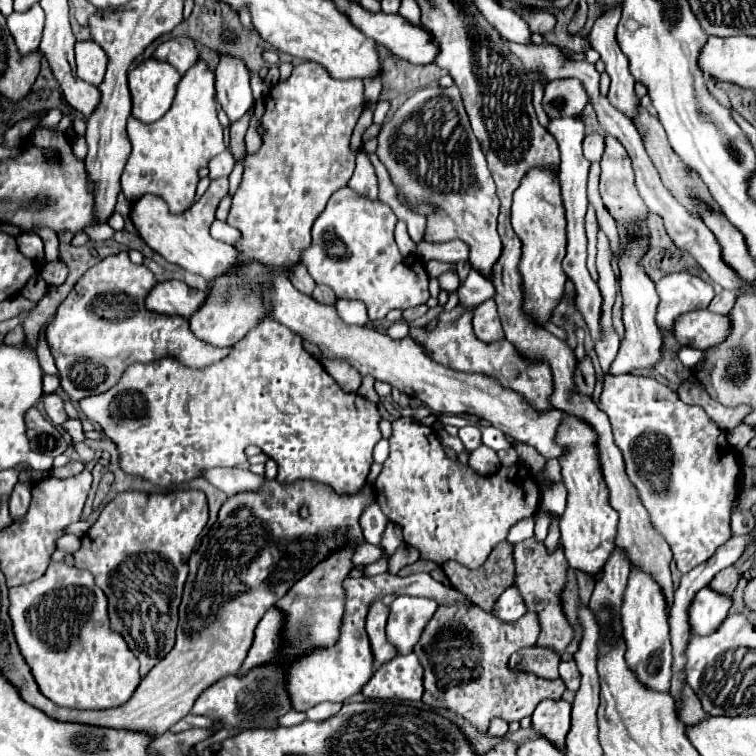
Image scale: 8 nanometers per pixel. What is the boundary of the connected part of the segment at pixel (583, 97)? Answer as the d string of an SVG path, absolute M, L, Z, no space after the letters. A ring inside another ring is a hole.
M561 78L553 80L545 86L543 108L549 118L563 116L579 116L587 106L589 96L577 78Z

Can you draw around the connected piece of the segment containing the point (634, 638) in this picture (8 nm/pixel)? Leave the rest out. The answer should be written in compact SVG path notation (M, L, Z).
M633 570L629 574L629 584L625 592L625 602L621 608L621 622L623 622L623 638L627 644L625 660L631 672L635 672L637 680L651 690L669 692L671 688L671 642L669 642L669 616L667 616L667 602L661 594L657 582L641 572Z

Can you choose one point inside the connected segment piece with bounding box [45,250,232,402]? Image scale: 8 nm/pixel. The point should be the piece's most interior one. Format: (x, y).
(102, 326)

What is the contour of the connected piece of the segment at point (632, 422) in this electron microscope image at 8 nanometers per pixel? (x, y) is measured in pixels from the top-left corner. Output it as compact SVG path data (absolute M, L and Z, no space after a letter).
M601 229L597 234L597 274L599 274L597 286L603 294L603 304L601 304L601 338L595 342L595 350L601 362L601 370L605 374L605 386L599 396L597 408L603 410L611 420L613 438L619 450L623 452L627 476L637 488L645 510L651 514L653 526L665 536L667 544L671 546L677 570L681 574L687 574L695 566L709 560L715 554L715 550L731 538L731 524L729 524L731 506L737 500L739 478L741 478L741 466L737 460L737 452L727 442L727 432L721 430L705 414L701 406L689 406L681 402L677 392L673 392L669 386L649 376L633 376L633 374L609 376L609 366L613 358L617 356L617 346L619 346L619 336L611 320L617 286L615 286L615 274L611 270L610 241Z

